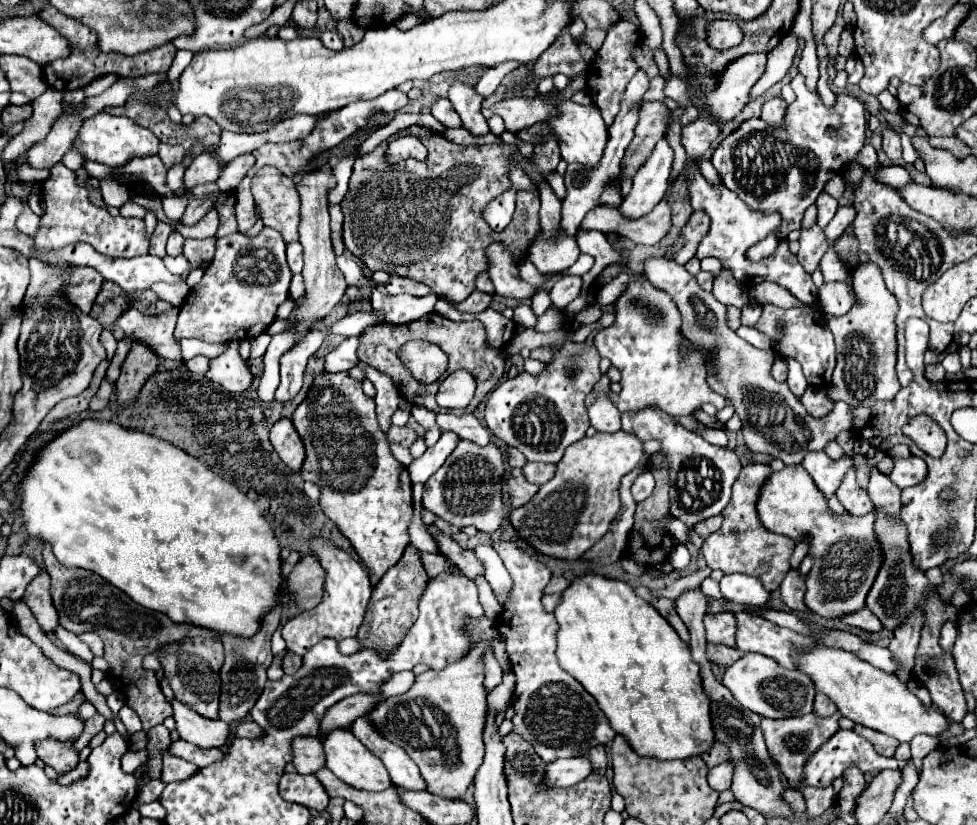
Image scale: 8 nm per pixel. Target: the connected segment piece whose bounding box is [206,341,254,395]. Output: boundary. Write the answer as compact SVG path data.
M232 341L226 345L224 353L210 359L210 369L206 371L206 379L218 383L230 393L241 395L252 383L250 363L238 353L240 341Z

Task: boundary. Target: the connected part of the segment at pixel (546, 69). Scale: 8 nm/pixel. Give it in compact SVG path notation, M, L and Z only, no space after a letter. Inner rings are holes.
M568 31L560 35L560 39L544 51L544 55L534 63L532 73L542 79L542 77L554 77L556 73L564 73L566 77L576 77L582 75L586 69L586 61L580 55L578 43L570 37Z

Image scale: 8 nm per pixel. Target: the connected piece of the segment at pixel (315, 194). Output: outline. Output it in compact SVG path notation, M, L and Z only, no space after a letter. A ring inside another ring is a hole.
M320 167L316 171L310 171L306 177L302 177L296 183L298 195L300 195L300 243L304 247L304 285L306 285L306 295L302 303L298 305L294 319L292 319L292 329L300 333L296 343L304 339L308 331L312 331L312 325L322 321L336 303L340 303L342 295L346 293L348 283L344 281L344 275L336 267L336 253L332 249L332 239L330 239L330 215L328 215L328 191L336 185L336 179L332 175L332 167Z

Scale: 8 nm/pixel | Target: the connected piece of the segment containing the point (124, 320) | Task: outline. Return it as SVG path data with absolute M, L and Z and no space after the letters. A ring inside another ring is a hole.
M170 307L154 317L148 317L138 309L128 309L128 315L120 315L116 325L124 331L126 337L134 337L142 343L150 341L150 349L158 357L183 362L180 347L174 343L174 327L178 313L180 307Z

